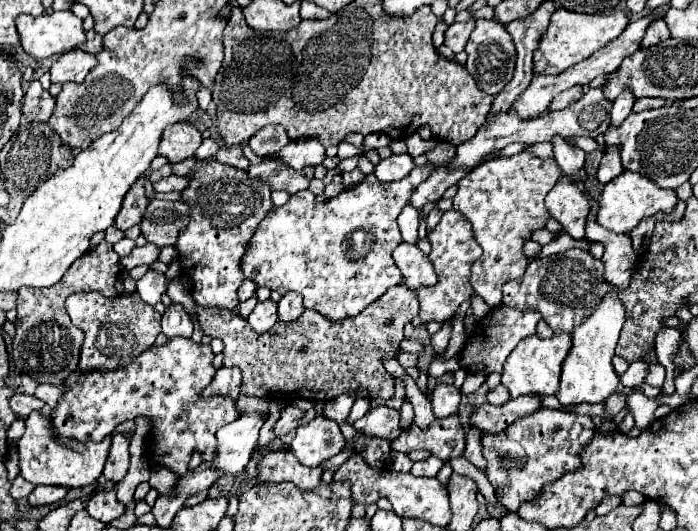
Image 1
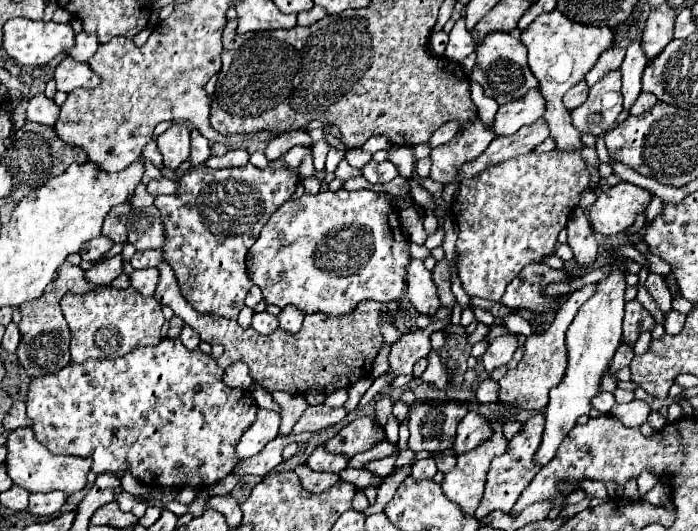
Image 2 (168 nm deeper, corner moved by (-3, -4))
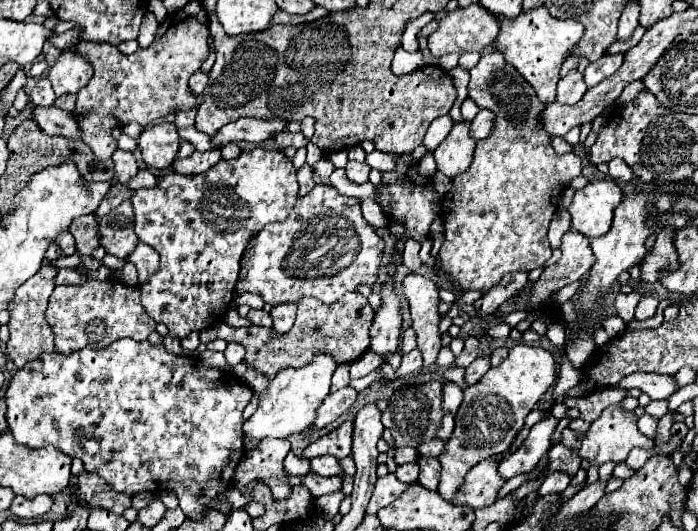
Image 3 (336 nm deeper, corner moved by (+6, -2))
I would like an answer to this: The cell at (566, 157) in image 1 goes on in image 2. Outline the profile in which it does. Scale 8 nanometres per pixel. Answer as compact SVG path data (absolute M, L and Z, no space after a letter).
M553 10L545 16L539 16L521 32L521 42L529 50L529 68L533 76L539 80L539 88L547 100L545 120L549 124L551 138L557 142L557 152L577 152L583 148L579 130L571 124L569 110L563 106L563 94L581 82L585 74L595 66L599 56L609 50L615 42L615 32L609 26L583 26L579 22L569 20L561 12Z

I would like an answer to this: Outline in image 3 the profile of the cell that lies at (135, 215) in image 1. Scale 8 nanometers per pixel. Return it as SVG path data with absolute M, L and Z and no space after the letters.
M86 214L82 218L76 218L72 224L70 224L70 234L74 236L76 240L76 252L82 254L82 256L90 256L98 246L98 232L96 232L96 226L98 226L98 220L94 214Z

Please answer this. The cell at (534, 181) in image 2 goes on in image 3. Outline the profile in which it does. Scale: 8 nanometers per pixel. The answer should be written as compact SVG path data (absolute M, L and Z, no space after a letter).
M492 48L486 50L470 74L472 78L468 84L468 96L480 108L494 112L496 118L494 130L488 138L476 142L472 164L464 174L458 174L452 180L452 188L442 202L444 242L440 248L440 266L458 278L464 290L490 290L504 274L518 270L530 272L540 268L552 256L546 232L556 212L554 202L560 200L560 194L570 184L570 180L580 176L582 162L574 152L560 156L552 150L552 138L542 130L540 122L546 104L538 100L534 88L518 74L518 70L514 70L514 66L506 66L500 52Z

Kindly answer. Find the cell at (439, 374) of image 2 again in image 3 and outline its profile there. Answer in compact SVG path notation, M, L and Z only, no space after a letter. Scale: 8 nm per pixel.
M408 274L404 280L404 294L410 302L412 328L418 336L418 348L424 356L424 366L432 366L442 348L440 344L440 314L438 314L438 286L420 274Z

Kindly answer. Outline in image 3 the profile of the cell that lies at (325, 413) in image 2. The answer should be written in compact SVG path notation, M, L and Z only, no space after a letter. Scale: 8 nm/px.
M350 386L332 392L326 396L326 400L322 402L322 406L318 408L318 418L314 420L314 428L324 428L328 424L332 424L340 414L344 414L356 400L358 392Z

